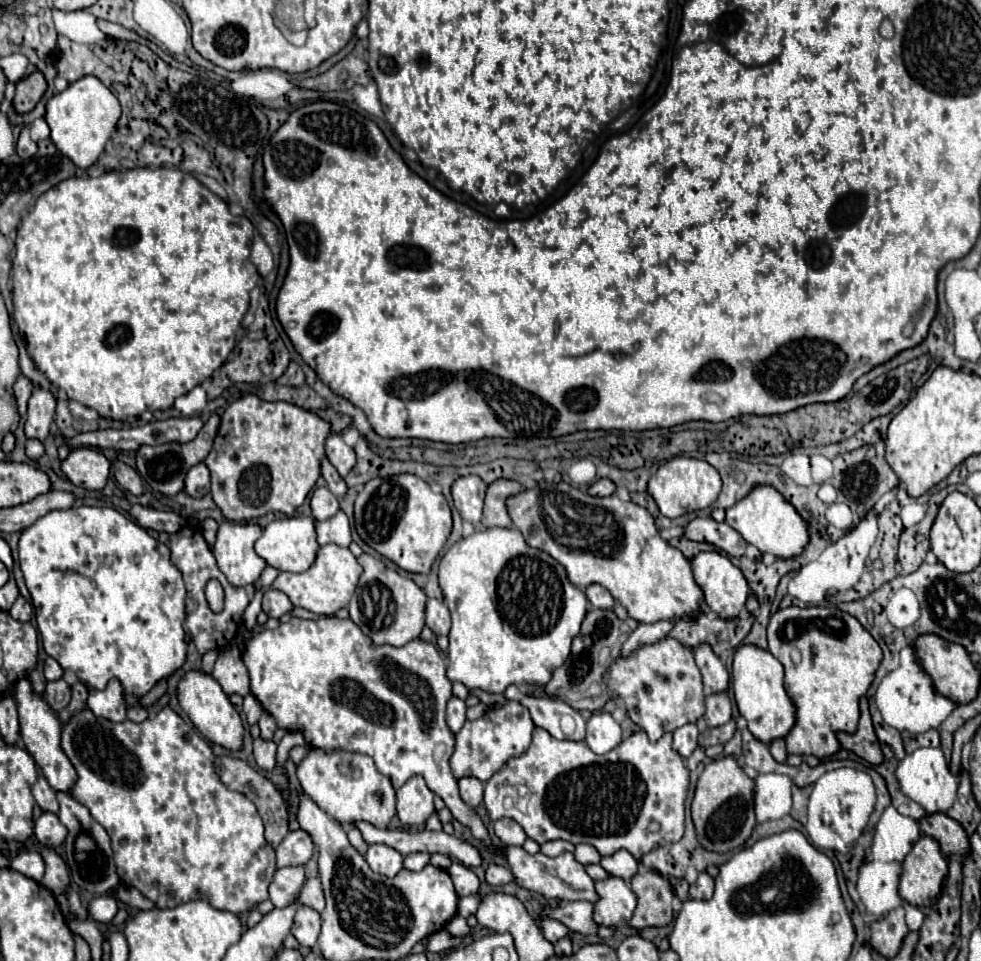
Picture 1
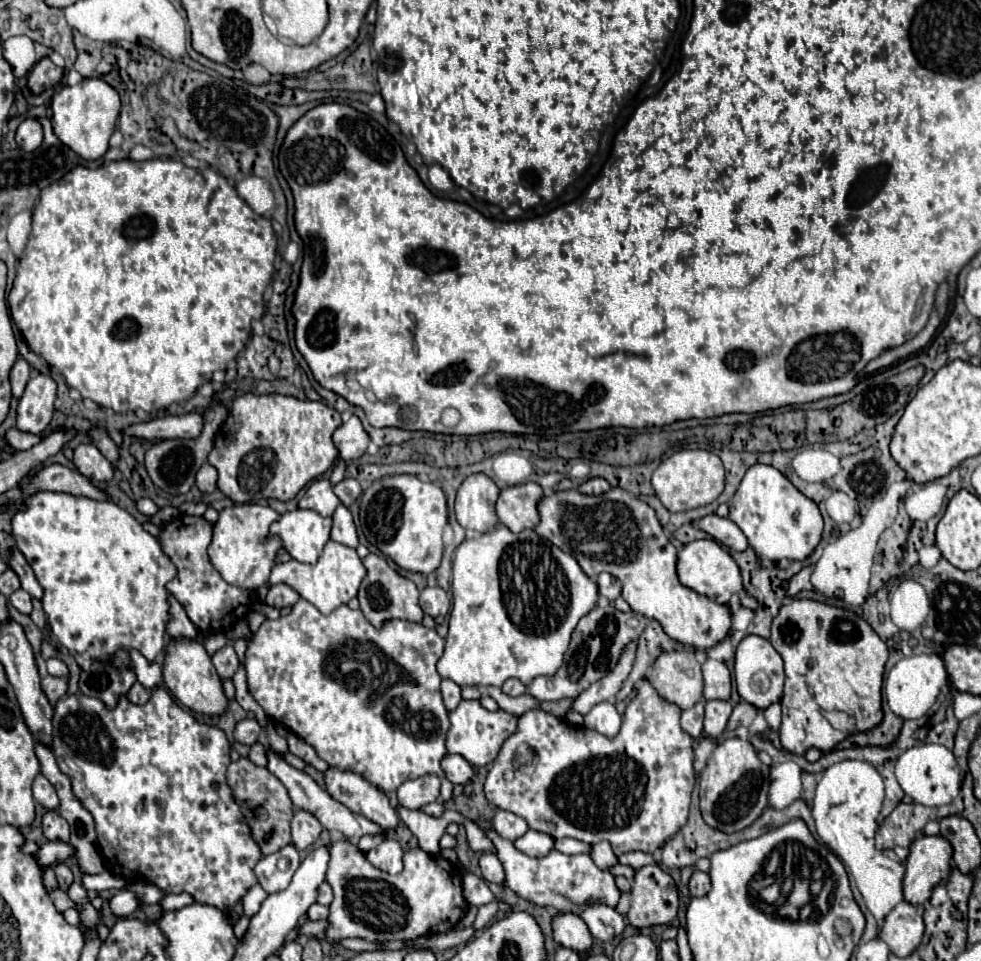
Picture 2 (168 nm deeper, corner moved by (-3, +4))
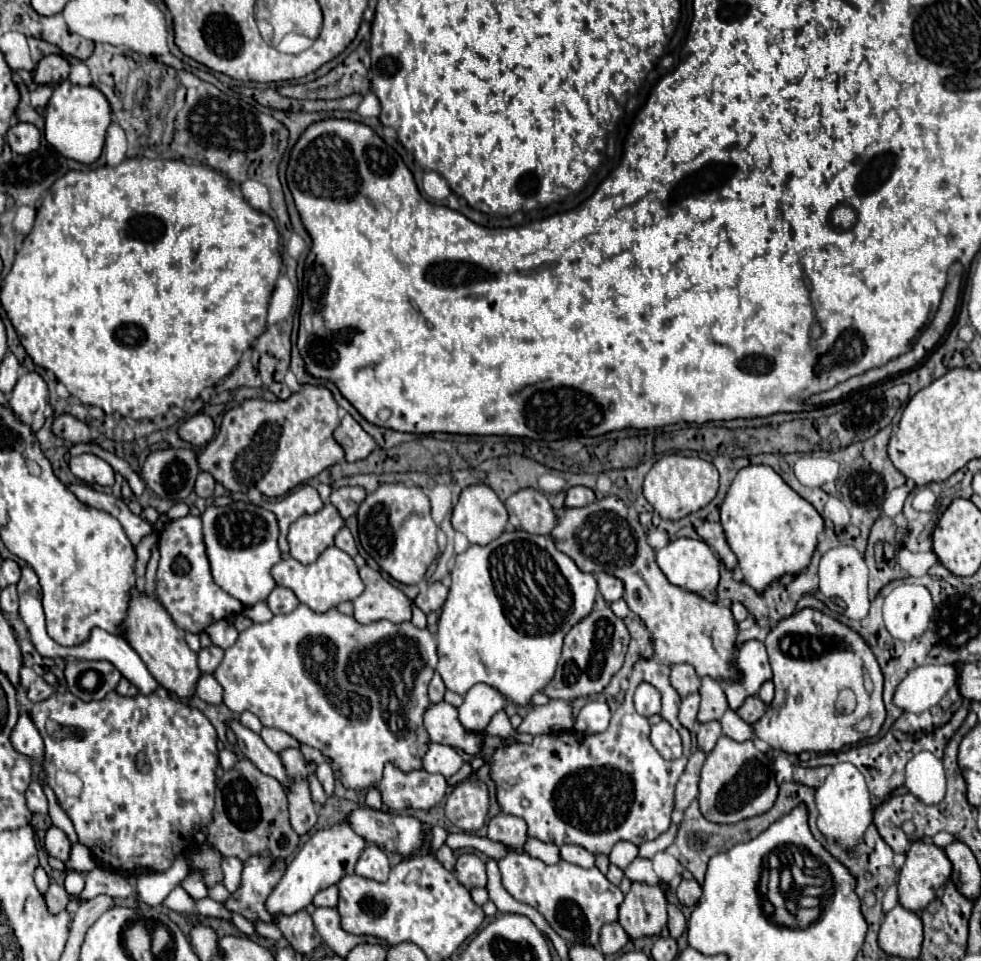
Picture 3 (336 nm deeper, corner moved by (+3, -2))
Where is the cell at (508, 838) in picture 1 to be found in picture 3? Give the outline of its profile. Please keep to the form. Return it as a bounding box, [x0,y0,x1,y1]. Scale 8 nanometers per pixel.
[489,813,527,849]

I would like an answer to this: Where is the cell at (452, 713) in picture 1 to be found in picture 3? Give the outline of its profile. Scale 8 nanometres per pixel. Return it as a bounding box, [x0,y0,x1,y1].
[429,673,445,703]

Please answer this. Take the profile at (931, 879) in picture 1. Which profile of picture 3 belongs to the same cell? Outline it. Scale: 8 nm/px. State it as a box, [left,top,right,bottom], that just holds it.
[899,841,951,913]

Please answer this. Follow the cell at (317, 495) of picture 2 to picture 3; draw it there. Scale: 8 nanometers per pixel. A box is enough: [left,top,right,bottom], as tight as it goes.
[269,485,325,555]

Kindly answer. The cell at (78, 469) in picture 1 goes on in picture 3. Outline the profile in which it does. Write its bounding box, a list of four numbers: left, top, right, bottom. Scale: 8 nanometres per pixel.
[69,453,115,487]

